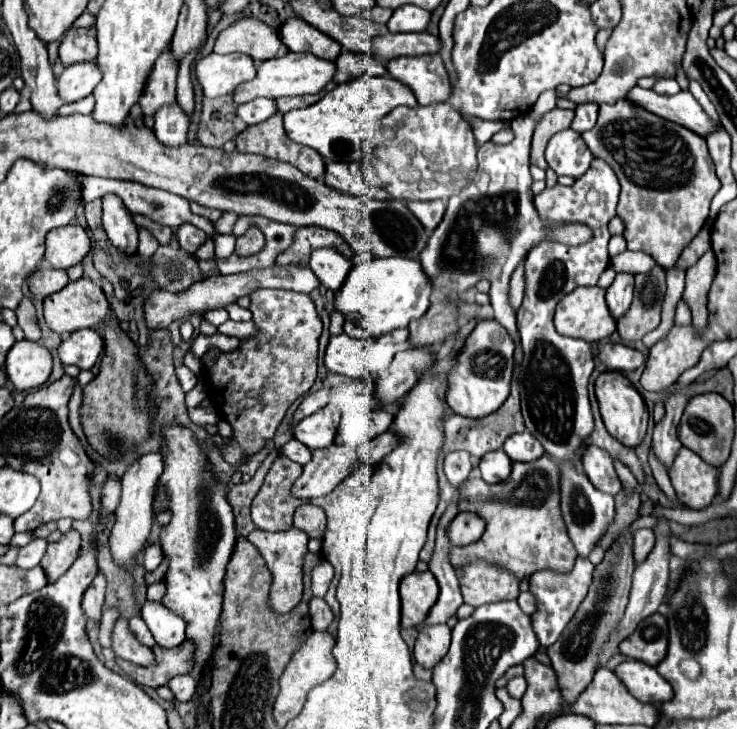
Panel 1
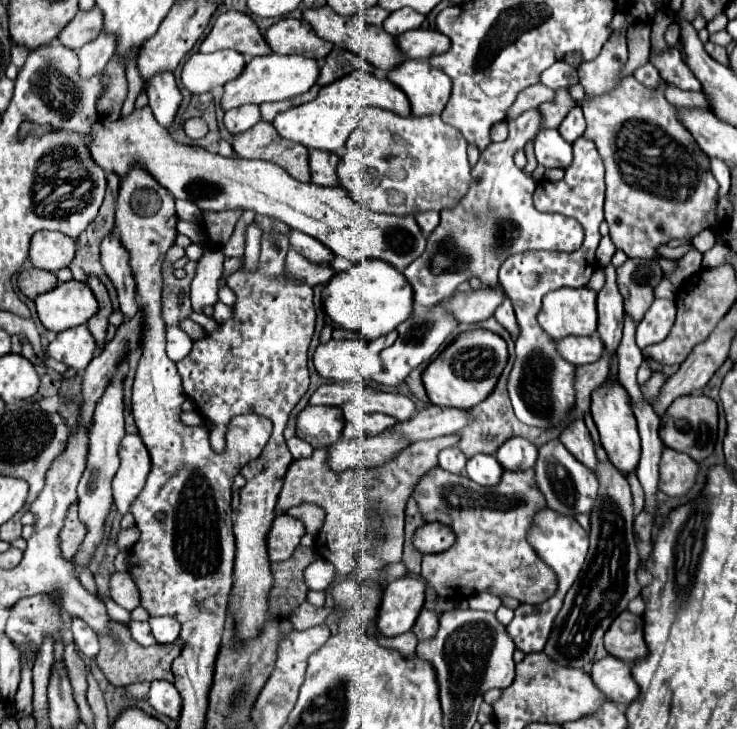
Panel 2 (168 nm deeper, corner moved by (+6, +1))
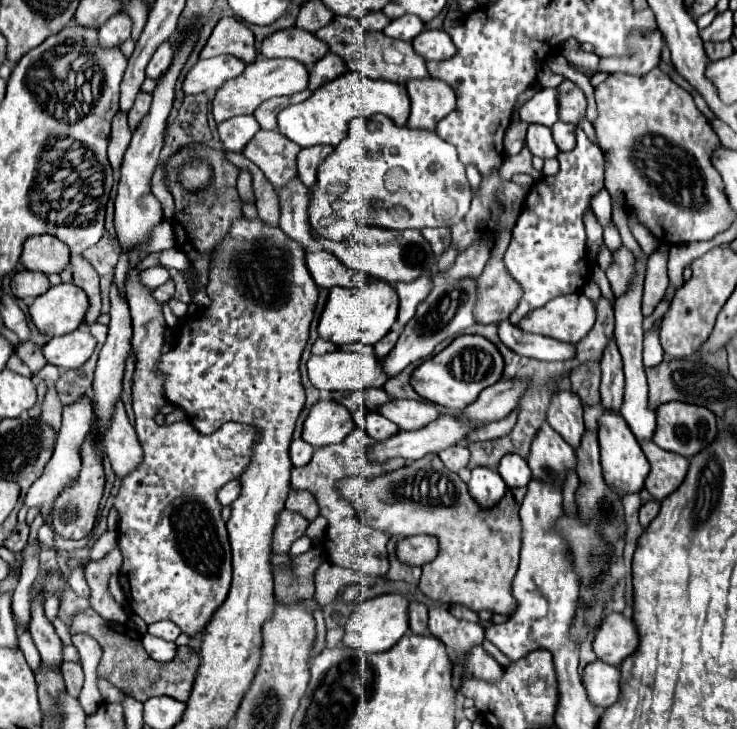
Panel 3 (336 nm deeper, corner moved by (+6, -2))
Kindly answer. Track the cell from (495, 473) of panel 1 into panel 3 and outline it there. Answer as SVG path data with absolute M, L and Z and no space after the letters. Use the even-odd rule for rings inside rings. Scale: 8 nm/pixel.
M474 468L468 482L468 490L482 508L494 506L506 492L502 476L492 468Z

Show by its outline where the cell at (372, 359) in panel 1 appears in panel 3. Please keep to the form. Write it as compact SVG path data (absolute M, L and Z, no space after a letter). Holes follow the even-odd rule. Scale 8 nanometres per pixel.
M334 350L322 356L312 356L306 366L310 382L318 390L356 392L366 388L380 388L386 382L380 360L360 352Z

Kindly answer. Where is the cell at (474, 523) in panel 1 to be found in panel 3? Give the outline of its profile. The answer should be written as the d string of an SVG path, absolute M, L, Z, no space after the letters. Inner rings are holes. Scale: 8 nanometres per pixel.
M408 536L398 542L398 558L410 566L432 562L438 554L438 540L434 536Z

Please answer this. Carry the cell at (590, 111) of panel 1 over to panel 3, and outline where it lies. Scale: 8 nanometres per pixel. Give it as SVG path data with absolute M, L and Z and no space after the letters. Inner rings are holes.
M556 122L552 126L552 136L554 136L554 142L558 144L560 152L568 152L574 148L574 144L576 144L574 128L576 128L576 124L564 124L564 122Z

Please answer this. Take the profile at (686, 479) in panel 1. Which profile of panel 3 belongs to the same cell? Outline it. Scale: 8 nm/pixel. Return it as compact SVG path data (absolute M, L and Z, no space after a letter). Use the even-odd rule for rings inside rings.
M642 442L642 450L650 462L650 474L646 478L646 490L656 500L670 496L686 478L688 458L658 448L654 442Z

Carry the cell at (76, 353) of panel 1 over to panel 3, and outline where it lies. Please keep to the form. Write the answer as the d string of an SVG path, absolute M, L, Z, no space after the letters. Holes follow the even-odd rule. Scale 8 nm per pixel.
M78 328L70 334L50 338L50 342L44 346L44 356L50 364L64 370L72 370L86 364L94 348L96 348L94 336L88 330Z

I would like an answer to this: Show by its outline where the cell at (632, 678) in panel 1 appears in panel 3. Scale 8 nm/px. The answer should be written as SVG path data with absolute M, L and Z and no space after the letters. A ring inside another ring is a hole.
M596 660L584 668L584 686L592 704L608 708L620 700L620 670Z

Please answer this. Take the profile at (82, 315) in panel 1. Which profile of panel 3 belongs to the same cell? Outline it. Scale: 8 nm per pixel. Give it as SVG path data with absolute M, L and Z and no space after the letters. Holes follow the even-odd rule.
M58 284L32 302L30 318L48 338L64 336L84 322L88 308L88 296L82 288L76 284Z

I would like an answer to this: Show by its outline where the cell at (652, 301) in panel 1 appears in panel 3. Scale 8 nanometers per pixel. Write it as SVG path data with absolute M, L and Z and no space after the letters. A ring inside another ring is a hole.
M624 246L618 252L614 252L614 262L606 270L606 276L610 280L614 296L616 298L624 296L628 292L630 284L634 282L634 276L636 276L636 266L634 266L632 252L628 252Z

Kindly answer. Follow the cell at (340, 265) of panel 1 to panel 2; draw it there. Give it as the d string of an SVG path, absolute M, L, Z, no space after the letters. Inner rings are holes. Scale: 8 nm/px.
M292 229L288 239L290 239L290 247L294 251L298 251L300 255L304 255L306 259L310 259L314 263L332 263L334 261L334 255L330 253L330 249L326 249L318 239L314 239L306 233Z

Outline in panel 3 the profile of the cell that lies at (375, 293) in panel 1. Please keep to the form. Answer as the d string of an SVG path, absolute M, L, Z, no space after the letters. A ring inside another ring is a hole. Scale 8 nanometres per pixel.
M370 278L370 282L364 288L342 288L334 286L328 294L328 302L324 306L318 334L324 340L330 340L336 346L362 342L362 344L376 344L382 340L398 316L398 294L394 286Z

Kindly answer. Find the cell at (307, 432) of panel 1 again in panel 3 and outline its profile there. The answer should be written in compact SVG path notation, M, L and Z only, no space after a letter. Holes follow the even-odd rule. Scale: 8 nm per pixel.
M318 400L304 420L302 438L314 448L338 444L354 430L352 414L334 400Z

